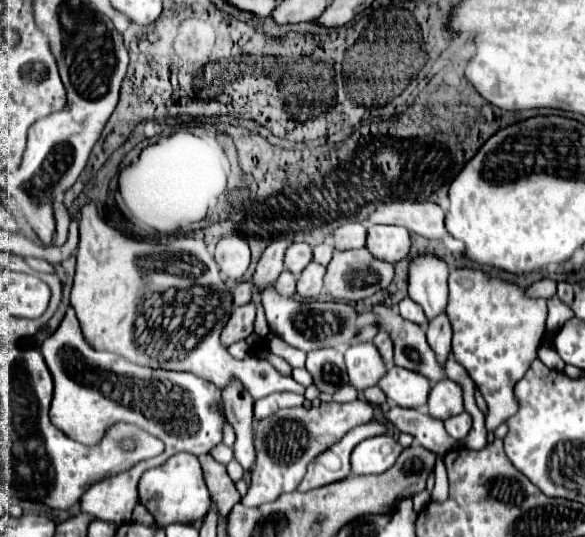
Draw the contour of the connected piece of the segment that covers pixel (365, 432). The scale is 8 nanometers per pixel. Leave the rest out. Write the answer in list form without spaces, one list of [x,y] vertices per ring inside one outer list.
[[[369,422],[369,424],[357,426],[351,432],[347,432],[337,444],[333,444],[333,448],[325,450],[317,458],[313,458],[313,462],[307,466],[307,474],[301,480],[297,490],[307,492],[307,490],[313,490],[313,488],[347,478],[351,472],[351,466],[349,466],[351,450],[361,440],[379,436],[383,432],[385,432],[385,424],[379,424],[379,422]]]

